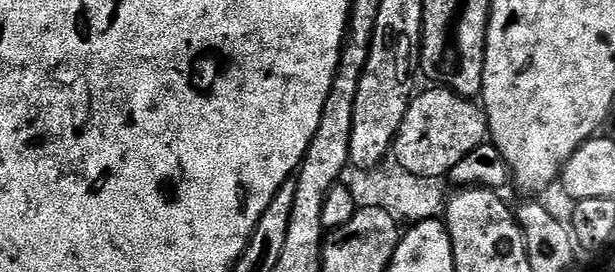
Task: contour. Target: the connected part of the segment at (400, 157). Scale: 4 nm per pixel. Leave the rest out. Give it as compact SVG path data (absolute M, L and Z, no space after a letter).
M428 88L432 89L426 90L425 93L417 92L413 96L410 107L406 111L406 119L402 119L402 127L398 131L394 146L394 161L410 175L444 179L451 174L454 167L458 167L458 163L462 163L462 159L466 159L466 155L470 155L470 151L474 151L474 147L485 144L489 140L488 115L473 98L458 95L452 89Z

